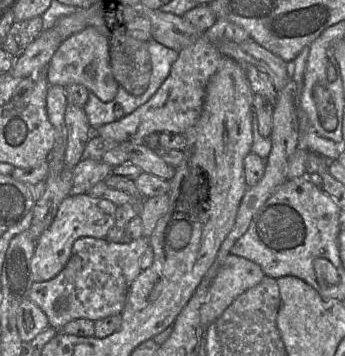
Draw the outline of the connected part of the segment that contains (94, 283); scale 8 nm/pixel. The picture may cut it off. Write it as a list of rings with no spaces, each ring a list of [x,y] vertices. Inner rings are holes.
[[[145,237],[126,244],[109,242],[105,238],[78,238],[65,268],[53,279],[33,282],[29,298],[46,314],[49,326],[59,331],[75,319],[96,321],[119,315],[131,283],[142,271],[139,261],[149,246],[148,238]]]

